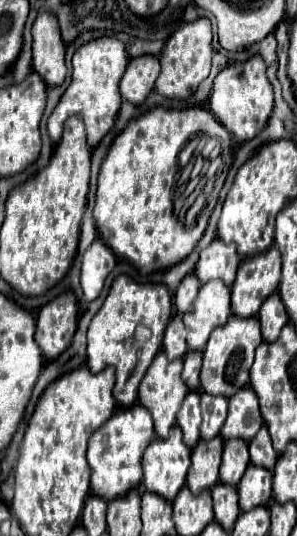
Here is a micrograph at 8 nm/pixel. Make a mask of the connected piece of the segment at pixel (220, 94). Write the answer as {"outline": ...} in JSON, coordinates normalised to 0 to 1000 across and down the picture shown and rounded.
{"outline":[[[852,103],[825,118],[764,121],[717,155],[717,174],[704,181],[704,200],[744,226],[744,233],[785,248],[785,256],[818,267],[852,259],[899,229],[919,203],[919,162],[899,147],[899,125],[879,103]]]}

